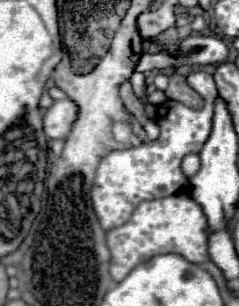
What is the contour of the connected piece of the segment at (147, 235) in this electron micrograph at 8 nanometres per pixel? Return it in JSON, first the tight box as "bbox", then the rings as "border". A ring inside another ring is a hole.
{"bbox":[108,190,208,282],"border":[[[180,190],[174,196],[142,202],[126,224],[108,232],[108,248],[112,254],[110,276],[114,282],[126,278],[138,262],[152,258],[154,254],[178,252],[188,262],[202,264],[208,260],[208,220],[202,206],[190,196],[190,192]]]}

